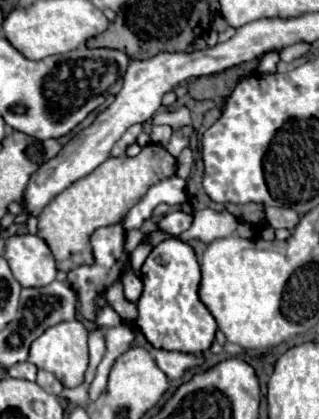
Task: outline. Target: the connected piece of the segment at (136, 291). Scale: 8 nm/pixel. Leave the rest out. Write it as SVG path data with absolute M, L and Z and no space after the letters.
M128 268L128 272L124 272L122 284L124 284L124 298L128 302L138 302L140 294L142 294L142 280L134 274L132 268Z

